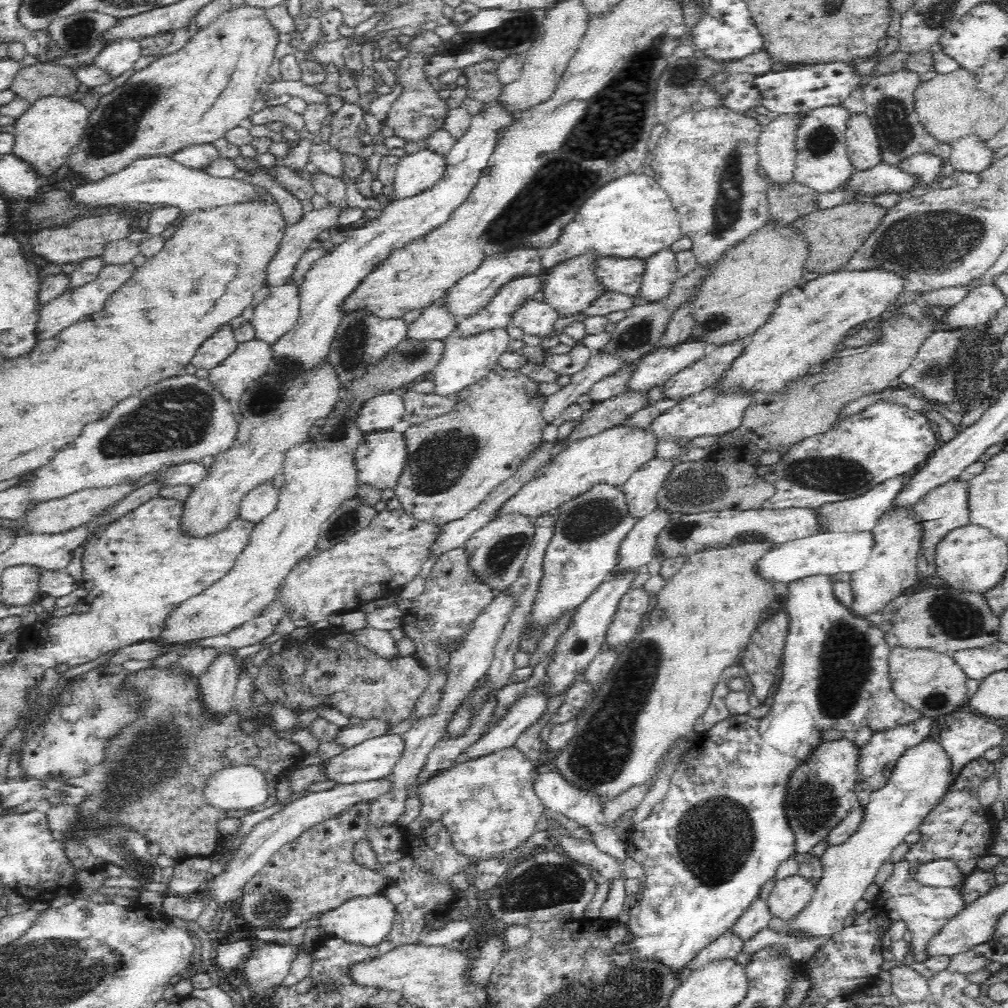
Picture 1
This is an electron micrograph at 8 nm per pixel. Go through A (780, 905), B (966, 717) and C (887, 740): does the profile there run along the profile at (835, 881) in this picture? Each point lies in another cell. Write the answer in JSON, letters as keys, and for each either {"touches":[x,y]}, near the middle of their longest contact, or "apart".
{"A":{"touches":[803,906]},"B":{"touches":[951,759]},"C":{"touches":[893,769]}}

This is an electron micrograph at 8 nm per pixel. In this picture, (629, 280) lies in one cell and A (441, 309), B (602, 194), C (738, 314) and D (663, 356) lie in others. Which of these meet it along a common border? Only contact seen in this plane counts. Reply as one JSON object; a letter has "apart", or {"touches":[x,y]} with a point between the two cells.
{"A":"apart","B":{"touches":[623,257]},"C":"apart","D":"apart"}

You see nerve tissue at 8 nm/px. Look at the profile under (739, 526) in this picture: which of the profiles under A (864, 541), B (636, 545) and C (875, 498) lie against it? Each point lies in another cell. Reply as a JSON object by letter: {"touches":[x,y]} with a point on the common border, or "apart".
{"A":{"touches":[800,538]},"B":{"touches":[663,529]},"C":{"touches":[821,520]}}

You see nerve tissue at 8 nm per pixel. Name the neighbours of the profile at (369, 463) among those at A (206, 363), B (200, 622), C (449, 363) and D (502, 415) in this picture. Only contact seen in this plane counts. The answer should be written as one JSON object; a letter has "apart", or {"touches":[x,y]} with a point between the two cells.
{"A":"apart","B":{"touches":[357,462]},"C":"apart","D":{"touches":[404,459]}}

